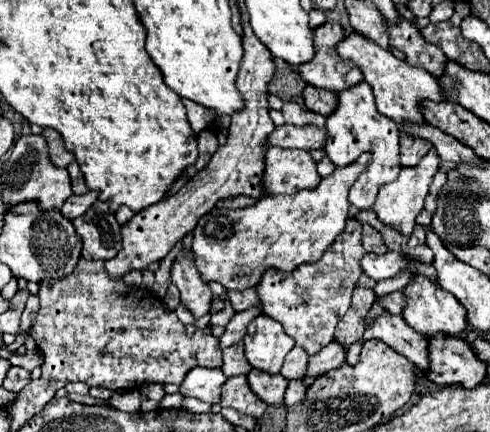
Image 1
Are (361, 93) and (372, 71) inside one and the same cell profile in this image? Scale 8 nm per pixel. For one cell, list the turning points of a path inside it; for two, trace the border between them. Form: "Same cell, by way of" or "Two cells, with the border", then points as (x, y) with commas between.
Two cells, with the border (363, 79), (372, 87), (378, 112), (395, 120), (399, 125)

